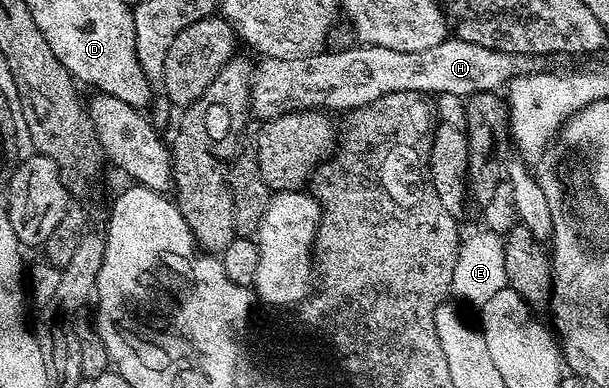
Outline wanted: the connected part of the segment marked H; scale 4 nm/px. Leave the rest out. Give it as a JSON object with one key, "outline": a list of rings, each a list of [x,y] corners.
{"outline":[[[450,36],[435,48],[423,52],[395,52],[353,44],[350,50],[333,50],[308,54],[295,60],[266,58],[256,67],[253,89],[249,91],[251,110],[258,119],[268,120],[289,114],[293,110],[326,108],[348,112],[366,106],[391,92],[415,92],[426,96],[455,93],[462,96],[488,94],[508,87],[523,74],[535,74],[542,69],[540,57],[531,54],[508,54],[479,44],[464,42]]]}

